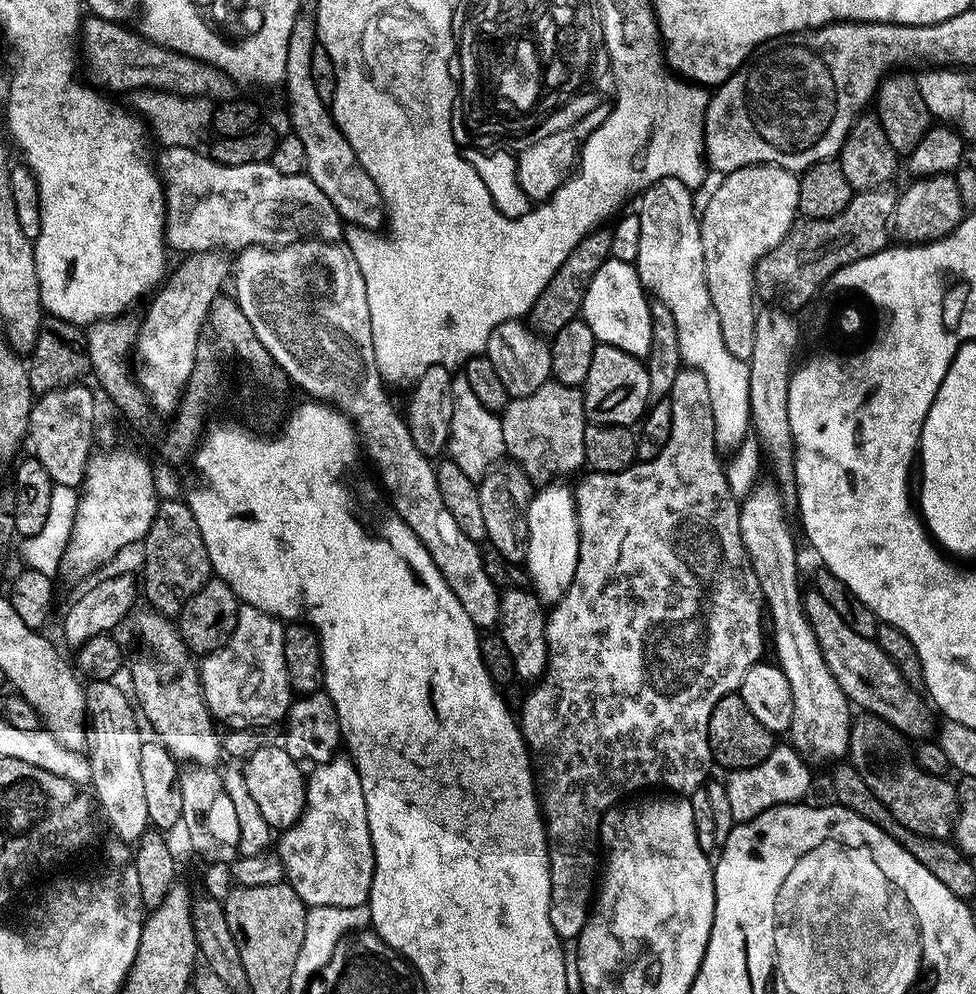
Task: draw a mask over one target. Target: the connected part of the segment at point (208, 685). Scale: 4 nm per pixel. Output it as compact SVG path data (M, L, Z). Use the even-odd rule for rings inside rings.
M245 604L238 610L238 622L234 626L232 637L217 652L207 653L198 664L200 688L204 691L204 701L213 721L221 725L228 724L224 726L229 729L252 728L260 726L256 724L272 724L275 720L283 721L287 717L294 693L286 674L284 630L285 625L281 621L254 606Z

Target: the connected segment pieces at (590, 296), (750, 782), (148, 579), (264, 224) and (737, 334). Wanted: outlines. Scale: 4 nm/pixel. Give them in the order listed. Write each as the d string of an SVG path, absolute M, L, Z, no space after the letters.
M609 258L601 266L598 274L590 278L590 286L584 295L582 318L599 343L618 346L618 350L626 350L626 354L631 356L647 357L652 341L652 306L635 264Z
M777 743L770 754L758 766L738 768L727 773L726 787L730 798L730 814L733 821L752 820L780 804L794 804L805 799L808 787L812 784L813 769L803 756L792 747L791 743Z
M161 499L156 505L154 522L144 535L145 564L142 569L142 596L148 599L147 607L169 618L179 617L184 603L213 575L210 554L206 554L206 542L202 542L202 530L194 522L194 514L183 499Z
M168 146L163 151L158 156L158 171L166 189L166 240L180 254L211 252L223 248L275 248L294 244L307 236L329 242L341 239L342 219L338 210L306 174L278 174L271 162L250 166L222 166L211 155L204 153L203 156L196 152L200 150L192 146Z
M774 164L736 169L721 179L699 217L706 286L718 310L718 326L722 326L726 350L743 360L751 360L754 350L756 264L797 223L800 179L797 173Z

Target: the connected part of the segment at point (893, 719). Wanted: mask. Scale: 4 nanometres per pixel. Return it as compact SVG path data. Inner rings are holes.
M808 590L802 597L804 613L814 630L814 638L822 650L822 658L826 658L826 666L830 666L830 674L834 674L834 682L842 686L849 705L857 709L860 707L865 713L882 718L904 733L905 737L931 737L928 735L931 732L933 735L934 732L933 713L925 697L909 684L907 678L900 673L899 666L876 645L875 639L862 638L862 634L854 634L854 630L850 630L850 626L846 626L846 622L838 618L834 606L830 606L830 602L822 598L822 594Z

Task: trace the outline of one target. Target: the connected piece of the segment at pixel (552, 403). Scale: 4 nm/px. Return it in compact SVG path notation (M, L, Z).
M555 382L538 386L538 390L534 390L534 394L509 399L500 416L500 421L502 422L505 453L509 457L512 455L513 462L511 461L511 463L529 481L532 479L536 486L544 486L557 478L563 477L560 476L563 472L576 472L579 468L583 469L585 467L584 430L586 417L584 415L584 393L580 388L571 388Z

